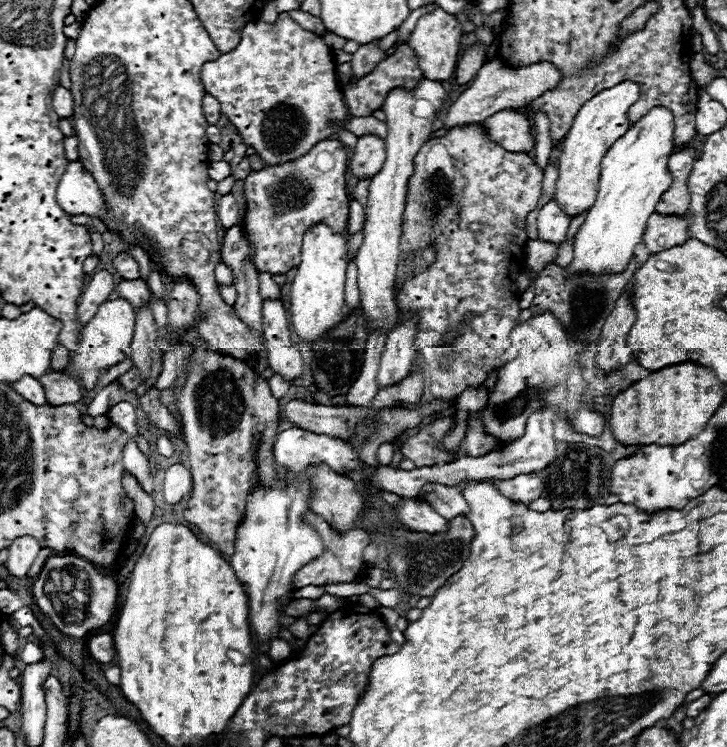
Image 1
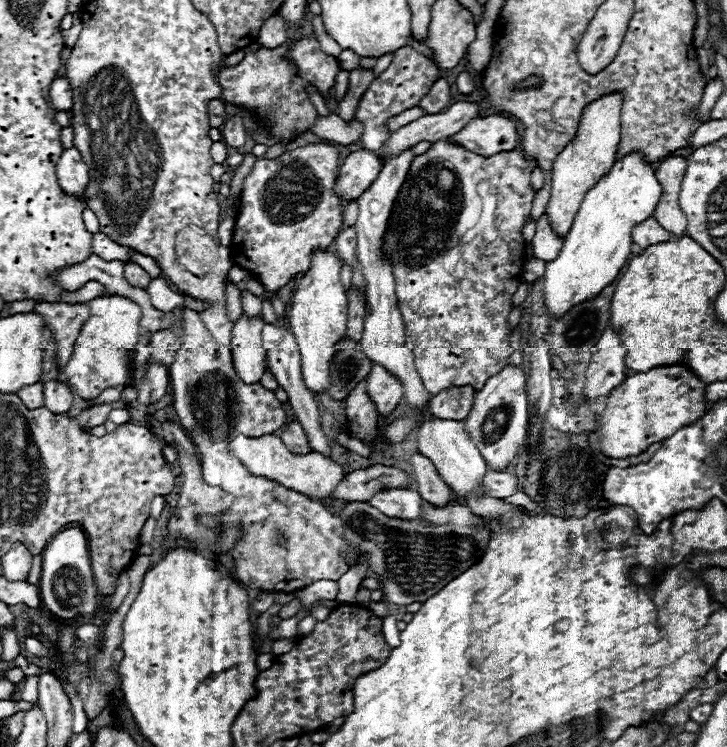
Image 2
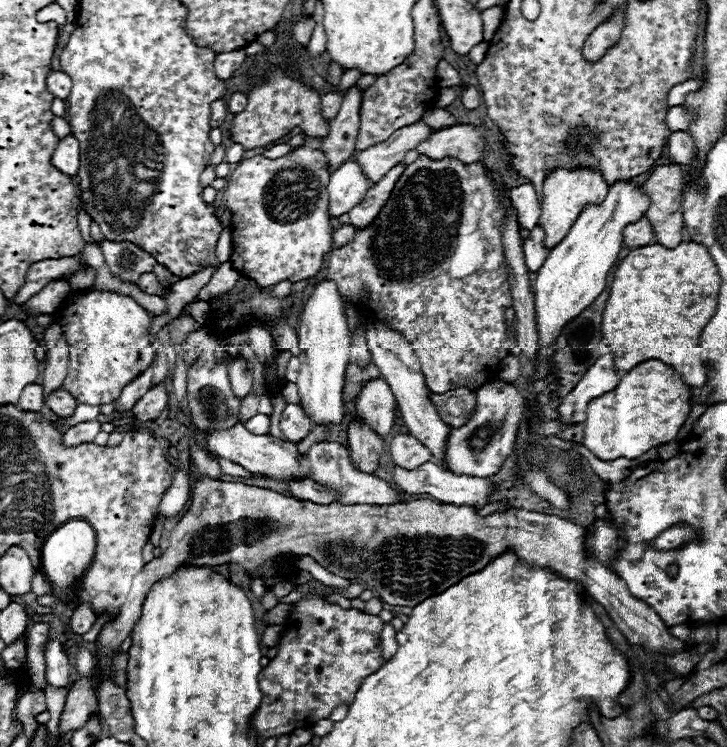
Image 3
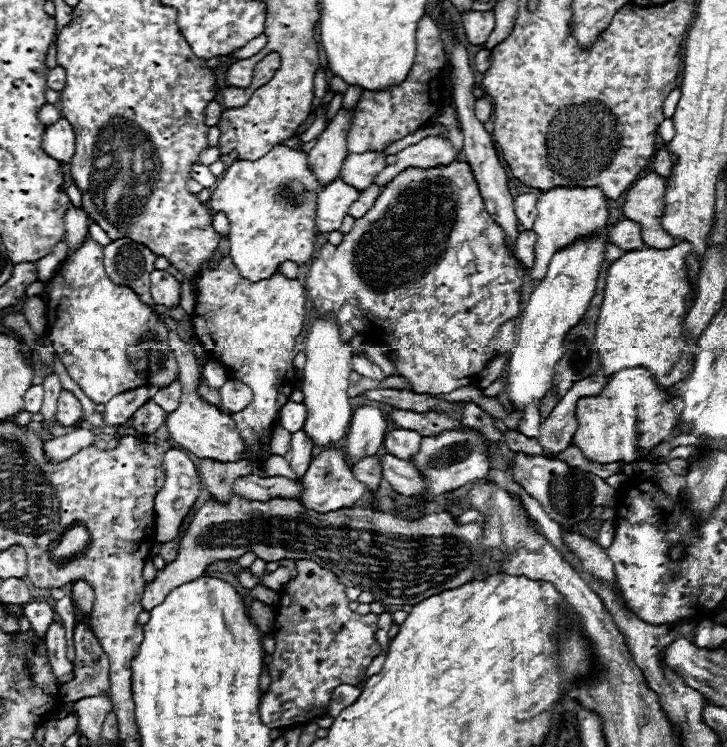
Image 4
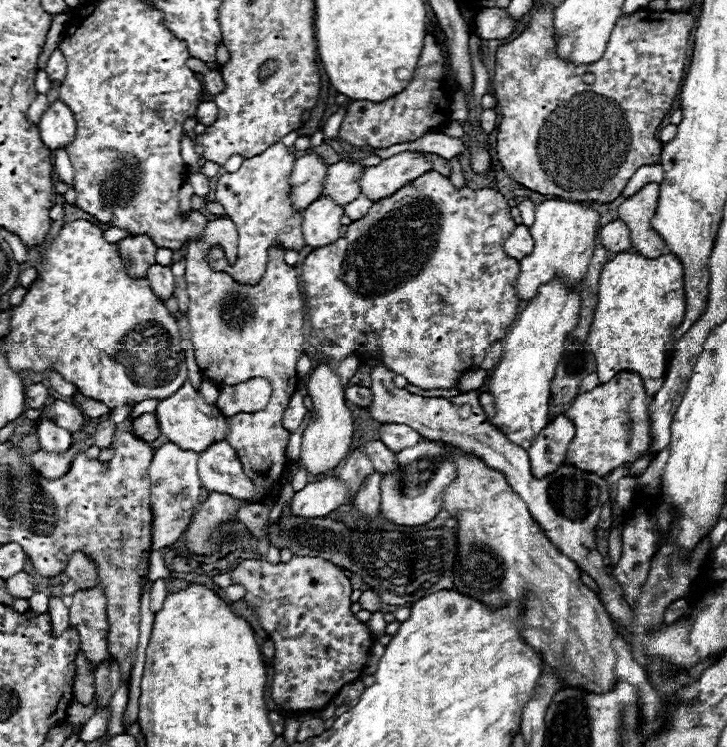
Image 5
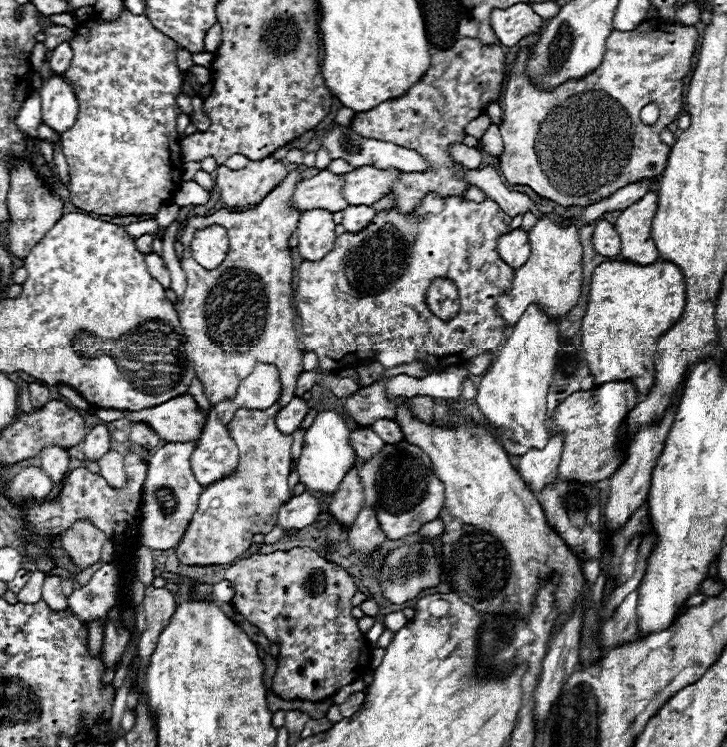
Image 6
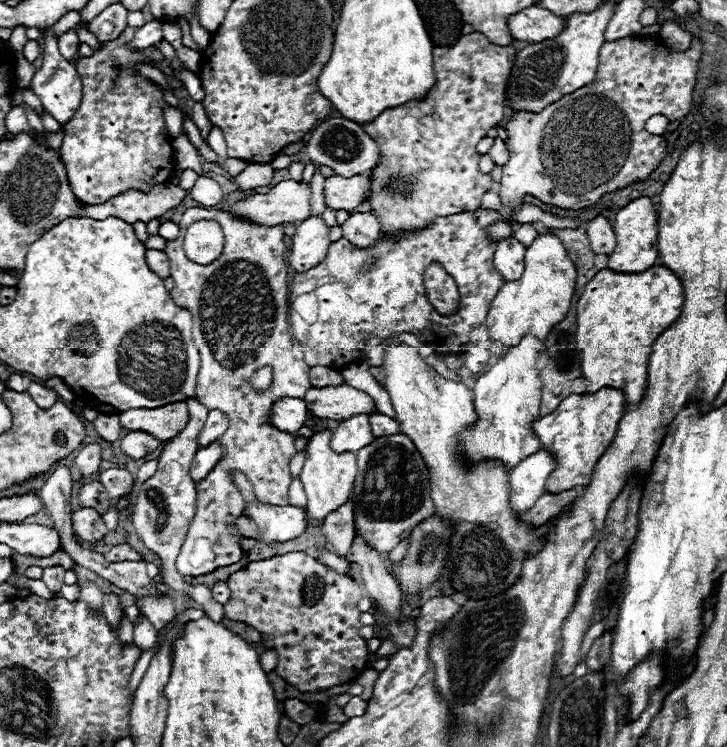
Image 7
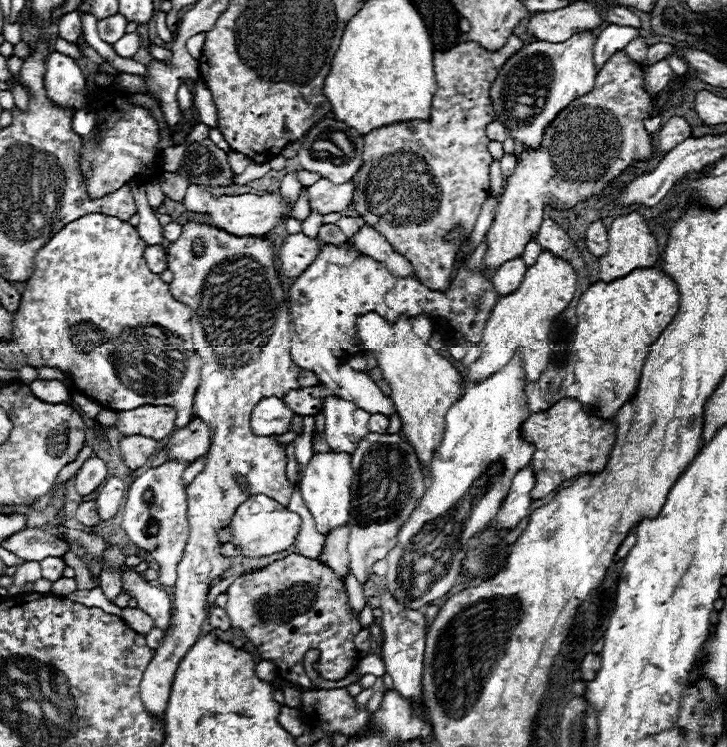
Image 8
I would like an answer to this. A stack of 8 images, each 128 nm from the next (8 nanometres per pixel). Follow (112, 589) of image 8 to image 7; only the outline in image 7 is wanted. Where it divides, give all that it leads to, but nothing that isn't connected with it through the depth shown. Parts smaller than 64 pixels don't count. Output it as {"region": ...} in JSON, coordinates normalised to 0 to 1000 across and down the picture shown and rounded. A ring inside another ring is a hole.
{"region":[[[146,795],[146,798],[143,798],[143,814],[140,814],[140,822],[143,822],[143,827],[151,833],[151,841],[154,841],[154,843],[162,843],[162,841],[165,841],[168,811],[165,811],[162,798],[157,798],[157,795]]]}

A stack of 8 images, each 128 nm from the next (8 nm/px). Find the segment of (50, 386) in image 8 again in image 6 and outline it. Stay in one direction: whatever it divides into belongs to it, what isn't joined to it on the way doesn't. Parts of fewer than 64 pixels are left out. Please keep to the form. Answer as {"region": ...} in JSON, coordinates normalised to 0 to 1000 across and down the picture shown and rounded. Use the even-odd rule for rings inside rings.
{"region":[[[41,514],[39,517],[39,527],[41,527],[41,538],[47,546],[58,546],[61,541],[66,541],[72,533],[69,533],[69,522],[58,514]]]}

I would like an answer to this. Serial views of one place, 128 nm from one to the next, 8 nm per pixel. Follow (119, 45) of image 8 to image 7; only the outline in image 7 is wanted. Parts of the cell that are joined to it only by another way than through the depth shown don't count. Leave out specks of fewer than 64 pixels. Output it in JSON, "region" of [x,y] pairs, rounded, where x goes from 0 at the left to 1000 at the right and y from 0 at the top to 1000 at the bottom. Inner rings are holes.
{"region":[[[209,27],[187,43],[187,48],[182,54],[182,64],[201,64],[220,54],[223,54],[223,32],[217,27]]]}

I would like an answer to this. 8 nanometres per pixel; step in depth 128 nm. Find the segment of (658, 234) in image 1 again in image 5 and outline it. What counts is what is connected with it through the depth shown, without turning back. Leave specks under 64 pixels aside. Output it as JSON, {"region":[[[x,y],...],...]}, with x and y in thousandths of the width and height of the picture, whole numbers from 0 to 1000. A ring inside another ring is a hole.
{"region":[[[845,295],[845,297],[834,300],[834,303],[828,303],[825,311],[823,311],[823,324],[828,329],[834,329],[845,340],[869,335],[867,308],[864,308],[864,303],[856,295]]]}

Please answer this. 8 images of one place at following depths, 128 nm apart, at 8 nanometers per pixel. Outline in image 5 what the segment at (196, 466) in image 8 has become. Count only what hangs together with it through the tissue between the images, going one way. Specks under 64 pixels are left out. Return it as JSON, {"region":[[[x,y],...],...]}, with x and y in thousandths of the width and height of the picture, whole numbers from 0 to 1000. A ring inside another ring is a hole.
{"region":[[[278,509],[278,511],[275,511],[275,525],[278,525],[278,530],[281,530],[281,535],[283,535],[286,541],[297,541],[300,527],[303,527],[303,519],[297,519],[289,509]],[[314,592],[292,594],[272,610],[272,637],[286,659],[305,659],[333,669],[352,667],[352,651],[336,635],[333,621]]]}

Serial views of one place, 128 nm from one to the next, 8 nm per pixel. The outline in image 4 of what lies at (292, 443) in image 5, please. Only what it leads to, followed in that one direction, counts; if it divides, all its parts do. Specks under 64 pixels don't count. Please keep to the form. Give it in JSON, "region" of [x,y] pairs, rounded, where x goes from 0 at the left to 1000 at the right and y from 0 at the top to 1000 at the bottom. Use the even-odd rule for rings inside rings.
{"region":[[[382,570],[380,581],[377,581],[377,589],[371,592],[371,605],[382,608],[382,610],[391,610],[399,602],[399,586],[402,586],[402,581],[393,578],[388,570]]]}

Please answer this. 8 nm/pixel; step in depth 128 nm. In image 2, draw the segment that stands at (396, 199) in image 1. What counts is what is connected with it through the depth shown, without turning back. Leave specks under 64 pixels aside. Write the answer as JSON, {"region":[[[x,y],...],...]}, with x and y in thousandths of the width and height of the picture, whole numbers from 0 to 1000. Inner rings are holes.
{"region":[[[602,104],[591,115],[589,126],[575,137],[575,145],[580,145],[586,153],[602,153],[616,139],[616,134],[619,134],[619,115],[611,104]],[[561,198],[553,206],[539,209],[536,214],[528,217],[520,238],[492,265],[495,284],[492,284],[492,295],[490,295],[487,305],[490,305],[490,324],[492,324],[490,343],[492,343],[492,351],[495,351],[498,367],[501,367],[501,378],[503,378],[503,423],[501,423],[501,442],[498,442],[498,455],[495,455],[498,471],[514,487],[525,487],[528,493],[542,498],[556,514],[556,530],[558,530],[561,541],[580,549],[580,546],[586,546],[586,538],[591,535],[591,525],[580,517],[580,509],[569,490],[569,474],[556,455],[556,431],[553,431],[553,423],[550,423],[550,415],[545,407],[539,351],[528,340],[528,316],[534,308],[539,276],[545,270],[547,254],[553,252],[553,244],[558,241],[567,214],[569,214],[569,203],[567,203],[567,198]]]}

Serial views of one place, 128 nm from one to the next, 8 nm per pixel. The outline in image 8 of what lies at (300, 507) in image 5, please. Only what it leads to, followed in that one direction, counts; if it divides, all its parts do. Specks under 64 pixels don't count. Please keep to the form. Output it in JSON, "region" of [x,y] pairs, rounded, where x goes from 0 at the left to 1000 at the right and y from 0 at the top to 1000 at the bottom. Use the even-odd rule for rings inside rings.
{"region":[[[352,661],[338,667],[325,683],[319,693],[319,704],[322,704],[319,726],[330,728],[336,744],[366,744],[366,742],[399,734],[413,712],[413,701],[415,696],[407,685],[399,685],[396,680],[391,680],[388,675],[382,675],[380,669],[363,661]]]}

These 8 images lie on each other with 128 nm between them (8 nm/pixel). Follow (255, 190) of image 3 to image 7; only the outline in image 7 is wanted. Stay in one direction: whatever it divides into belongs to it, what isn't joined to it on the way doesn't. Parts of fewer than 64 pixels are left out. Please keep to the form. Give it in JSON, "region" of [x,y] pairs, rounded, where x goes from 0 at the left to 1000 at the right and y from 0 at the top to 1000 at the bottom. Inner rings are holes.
{"region":[[[294,169],[292,174],[289,174],[289,179],[286,179],[286,195],[297,203],[297,209],[300,209],[300,214],[297,214],[297,220],[303,222],[303,225],[308,225],[308,214],[311,214],[311,209],[308,209],[308,182],[305,182],[305,177]],[[366,217],[366,220],[341,220],[336,230],[330,230],[327,236],[319,236],[319,244],[330,252],[327,257],[338,262],[349,252],[374,246],[374,238],[377,238],[374,217]]]}

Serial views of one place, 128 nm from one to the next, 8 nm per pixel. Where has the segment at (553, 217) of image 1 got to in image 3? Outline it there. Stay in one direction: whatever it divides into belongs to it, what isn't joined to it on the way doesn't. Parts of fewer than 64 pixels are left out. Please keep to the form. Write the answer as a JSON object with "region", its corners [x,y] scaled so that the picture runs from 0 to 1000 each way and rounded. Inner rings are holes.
{"region":[[[737,303],[735,308],[729,308],[726,321],[721,324],[721,348],[726,361],[740,364],[754,343],[757,343],[757,332],[748,329],[748,308]]]}

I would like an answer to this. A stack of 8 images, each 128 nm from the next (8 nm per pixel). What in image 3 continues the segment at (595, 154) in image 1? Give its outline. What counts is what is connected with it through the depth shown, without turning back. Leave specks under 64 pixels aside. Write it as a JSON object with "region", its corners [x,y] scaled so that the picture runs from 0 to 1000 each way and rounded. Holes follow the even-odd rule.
{"region":[[[768,225],[757,230],[757,236],[748,244],[748,268],[746,268],[746,289],[743,289],[743,303],[751,311],[748,327],[754,332],[762,332],[773,319],[781,313],[787,300],[792,297],[798,281],[806,273],[825,273],[836,260],[836,246],[828,238],[825,228],[817,225]]]}

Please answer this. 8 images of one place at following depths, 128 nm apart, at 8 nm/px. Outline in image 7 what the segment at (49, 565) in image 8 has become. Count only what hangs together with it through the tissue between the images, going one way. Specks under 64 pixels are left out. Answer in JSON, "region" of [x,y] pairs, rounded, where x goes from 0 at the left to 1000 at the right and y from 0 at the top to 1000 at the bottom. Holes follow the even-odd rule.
{"region":[[[69,758],[69,760],[61,760],[61,771],[58,771],[58,779],[66,784],[66,790],[72,793],[83,793],[83,787],[88,784],[88,760],[85,758]]]}

